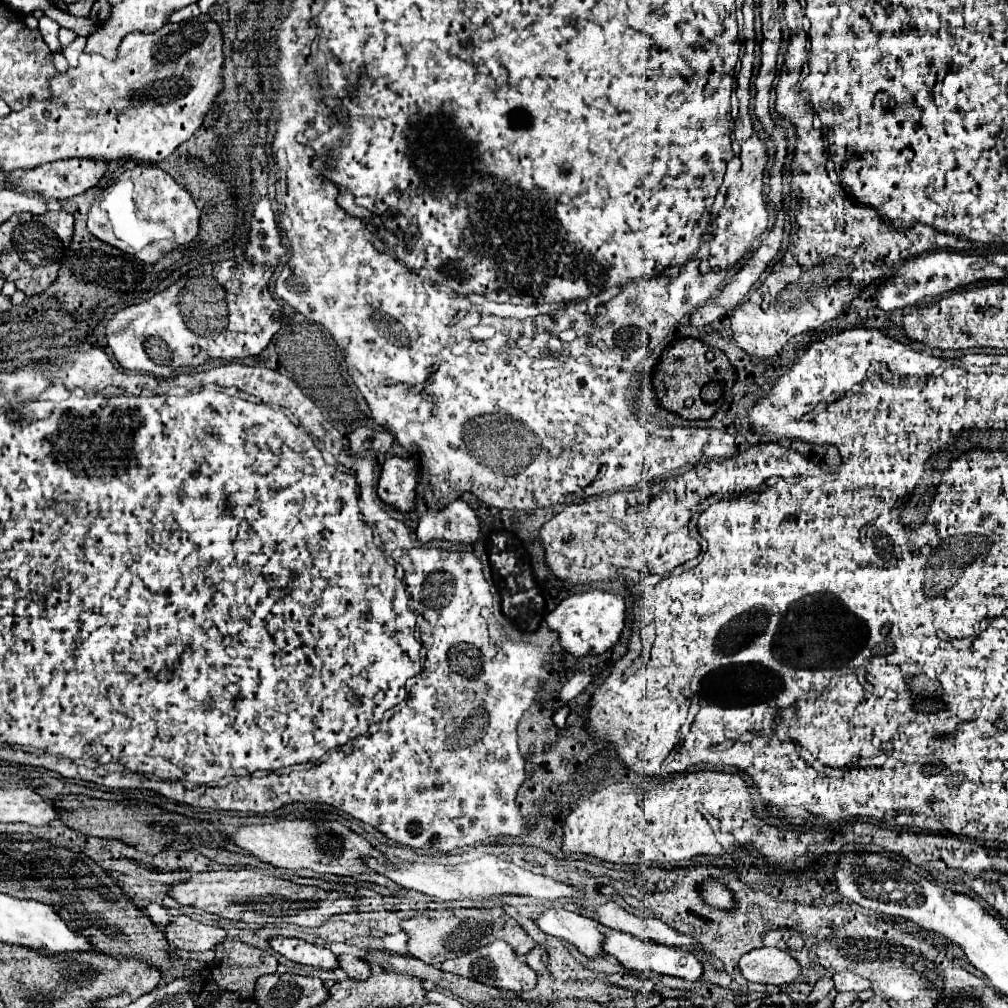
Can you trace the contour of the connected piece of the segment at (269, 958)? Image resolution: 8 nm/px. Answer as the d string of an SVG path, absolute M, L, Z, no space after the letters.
M226 938L222 942L222 946L216 946L214 952L216 952L216 958L212 962L212 978L214 978L216 986L220 990L236 992L242 1000L250 1000L254 996L254 986L260 976L274 974L278 968L278 960L270 952L254 948L250 944L244 944L236 938Z

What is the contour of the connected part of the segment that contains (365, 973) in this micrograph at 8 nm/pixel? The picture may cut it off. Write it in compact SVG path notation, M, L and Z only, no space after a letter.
M342 954L342 956L338 956L338 964L350 978L368 978L370 976L370 966L356 956Z

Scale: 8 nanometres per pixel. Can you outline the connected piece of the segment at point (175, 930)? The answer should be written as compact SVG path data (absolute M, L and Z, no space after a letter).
M184 914L176 916L170 924L162 926L162 930L166 940L174 944L174 948L194 950L194 952L210 950L226 938L226 930L216 926L206 926Z

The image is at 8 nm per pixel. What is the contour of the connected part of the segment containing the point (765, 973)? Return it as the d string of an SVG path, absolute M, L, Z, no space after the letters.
M756 948L740 958L740 970L746 980L784 986L794 982L802 972L798 960L780 948Z

